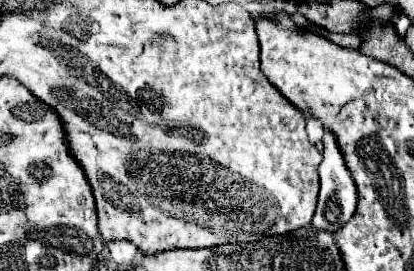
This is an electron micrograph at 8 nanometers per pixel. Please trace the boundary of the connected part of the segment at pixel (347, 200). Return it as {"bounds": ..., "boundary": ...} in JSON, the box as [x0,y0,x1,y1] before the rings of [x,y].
{"bounds":[311,133,355,233],"boundary":[[[325,133],[323,137],[323,145],[325,145],[325,153],[323,153],[323,161],[319,165],[319,201],[317,201],[317,211],[313,215],[311,225],[319,231],[329,231],[335,233],[337,229],[341,229],[351,215],[355,213],[355,183],[351,183],[351,175],[347,171],[347,167],[343,167],[343,155],[339,155],[339,147],[335,147],[335,139],[331,139],[331,135]]]}

